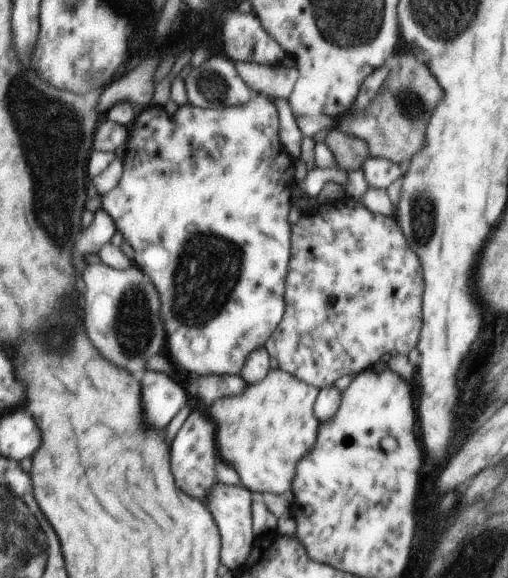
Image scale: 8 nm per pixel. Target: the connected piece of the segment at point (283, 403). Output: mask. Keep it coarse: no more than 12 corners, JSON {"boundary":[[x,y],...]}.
{"boundary":[[281,366],[222,398],[220,458],[258,497],[292,490],[321,389]]}

